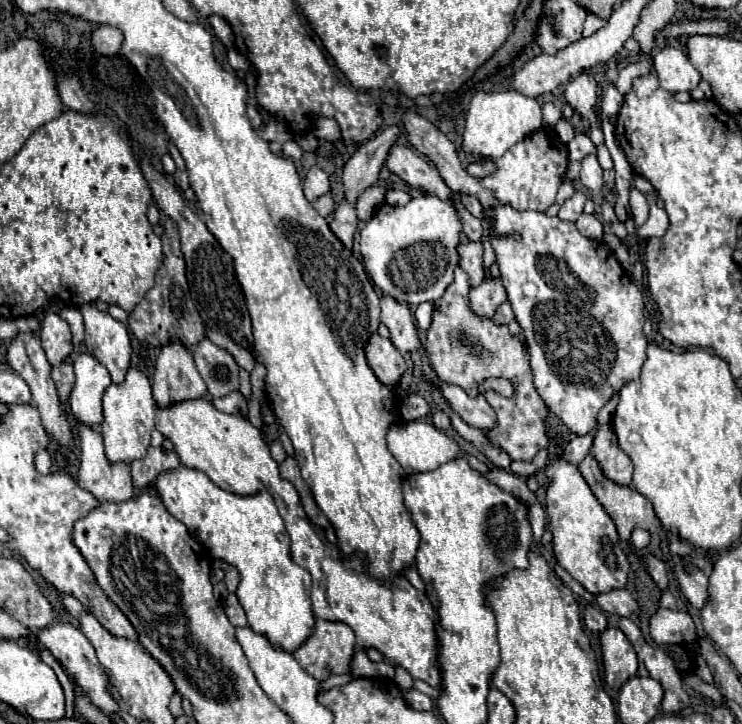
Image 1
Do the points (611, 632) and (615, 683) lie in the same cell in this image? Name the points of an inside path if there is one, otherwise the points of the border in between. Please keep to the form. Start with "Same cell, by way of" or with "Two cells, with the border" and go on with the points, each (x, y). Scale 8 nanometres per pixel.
Same cell, by way of (615, 664), (624, 670)

